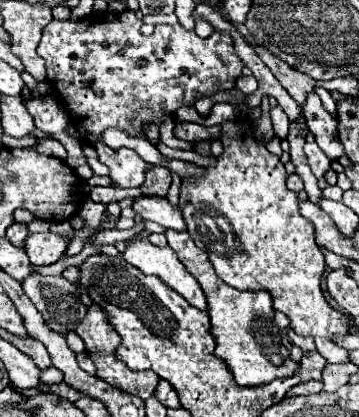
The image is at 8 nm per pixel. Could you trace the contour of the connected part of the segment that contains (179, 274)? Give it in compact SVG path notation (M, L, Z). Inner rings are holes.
M136 238L134 242L128 244L126 252L124 252L124 260L132 266L136 266L138 270L142 270L144 274L152 274L158 276L160 280L164 280L164 284L168 284L172 290L176 290L180 296L186 298L188 304L196 306L198 310L206 312L208 304L206 304L206 296L200 288L200 284L196 282L196 278L186 272L186 268L182 266L182 262L176 258L176 252L172 248L158 248L154 244L150 244L146 238Z

